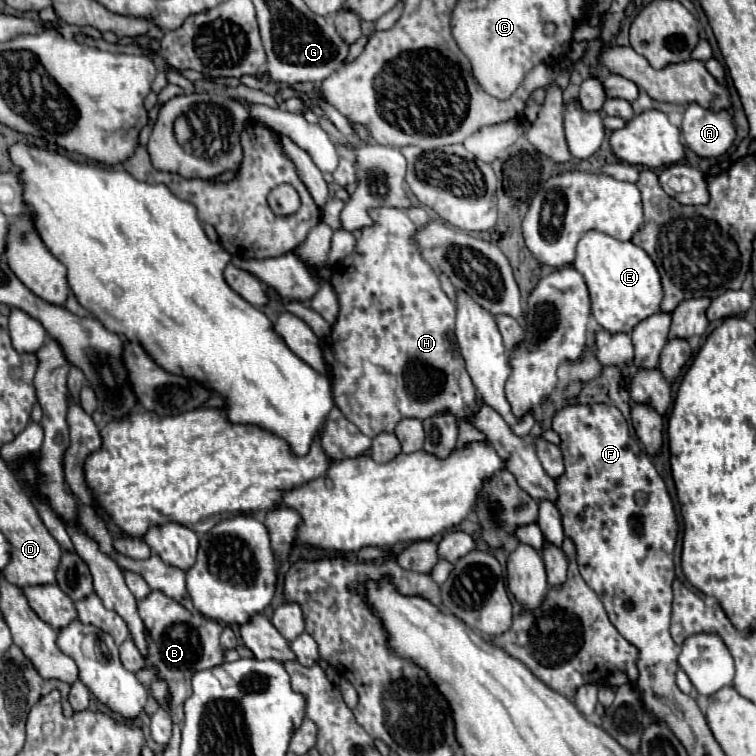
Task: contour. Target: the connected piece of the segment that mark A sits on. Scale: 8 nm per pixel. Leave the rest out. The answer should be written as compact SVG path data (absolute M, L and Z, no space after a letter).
M692 102L682 120L686 146L702 158L720 158L732 146L736 130L730 110L712 112Z

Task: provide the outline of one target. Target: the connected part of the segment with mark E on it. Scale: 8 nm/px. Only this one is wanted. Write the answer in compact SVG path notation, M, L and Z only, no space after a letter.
M590 230L586 232L576 248L576 260L572 264L586 280L592 300L592 314L596 322L616 332L630 332L642 318L660 310L662 282L652 258L632 242L620 242L608 234Z

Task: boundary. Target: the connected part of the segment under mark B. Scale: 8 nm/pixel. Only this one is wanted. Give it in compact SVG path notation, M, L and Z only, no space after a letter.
M150 592L142 602L138 602L138 612L146 624L146 632L150 638L150 664L166 682L170 682L172 704L168 712L176 724L184 722L182 704L190 696L190 678L194 672L214 668L224 662L224 648L220 646L222 626L216 620L210 620L198 612L186 610L180 602L164 596L162 592Z

